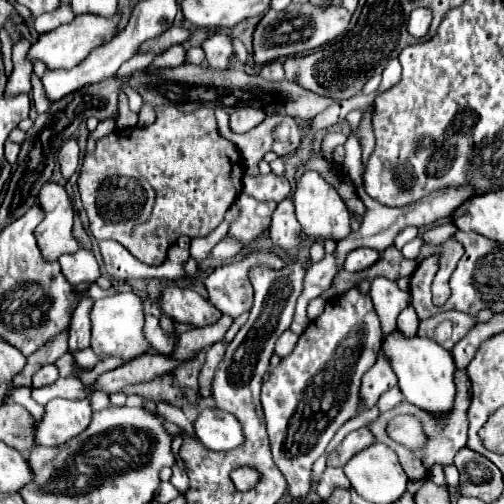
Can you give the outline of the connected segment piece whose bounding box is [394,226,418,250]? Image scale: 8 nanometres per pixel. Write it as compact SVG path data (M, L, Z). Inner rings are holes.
M410 226L410 228L404 228L398 236L396 236L396 240L394 240L394 246L400 250L406 242L410 242L410 240L414 240L418 236L418 228L414 228L414 226Z

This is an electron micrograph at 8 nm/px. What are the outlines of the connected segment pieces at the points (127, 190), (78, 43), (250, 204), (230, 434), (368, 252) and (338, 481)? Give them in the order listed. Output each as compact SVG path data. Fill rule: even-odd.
M158 106L156 122L152 126L118 130L96 142L96 152L86 156L82 162L78 190L84 210L88 212L94 238L116 240L122 246L128 246L130 254L134 254L140 262L160 266L170 246L182 232L178 222L190 222L194 226L190 236L206 236L212 232L212 226L216 228L222 222L224 212L230 208L230 204L234 204L242 190L244 172L244 158L230 140L218 134L212 108L200 108L192 114L186 114L176 108Z
M116 12L112 18L104 18L104 16L98 16L98 14L76 16L72 22L62 24L62 26L54 28L48 34L42 34L38 38L38 42L30 48L28 58L30 60L42 60L42 62L46 62L46 66L50 70L54 70L54 68L72 68L72 66L80 64L90 54L92 48L102 46L104 42L110 42L120 32L120 26L118 26L120 18L122 18L120 12Z
M240 194L236 202L242 210L240 218L230 224L228 236L242 242L242 246L252 244L256 238L262 236L262 232L270 226L272 212L276 208L276 202L256 202L256 198L248 194Z
M220 408L202 410L194 422L196 436L208 450L234 450L244 444L244 430L236 416Z
M356 248L356 250L350 250L348 256L346 256L346 262L344 262L344 270L348 272L360 272L360 270L366 270L368 266L372 266L376 260L380 258L380 254L372 248Z
M328 466L324 470L324 474L320 476L318 482L312 482L312 490L316 490L316 494L322 500L326 500L340 486L350 486L350 482L348 482L348 478L346 478L342 468L332 468L332 466Z

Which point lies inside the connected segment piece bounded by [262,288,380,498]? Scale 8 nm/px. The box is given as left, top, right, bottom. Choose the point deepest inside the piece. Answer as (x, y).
(312, 392)

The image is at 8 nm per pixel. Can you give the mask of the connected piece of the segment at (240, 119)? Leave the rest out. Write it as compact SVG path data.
M244 106L238 112L234 112L230 116L230 128L234 132L248 132L254 126L258 126L268 114L264 114L264 110L256 110L252 106Z

